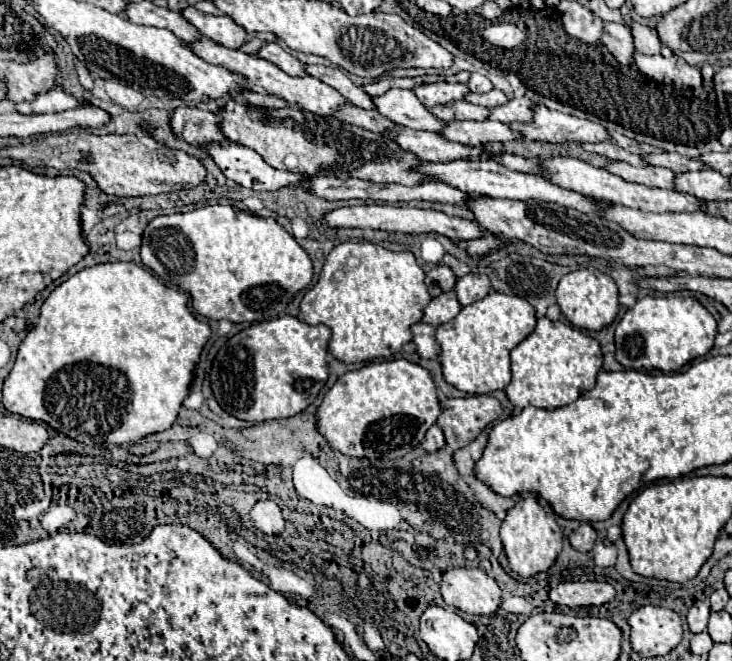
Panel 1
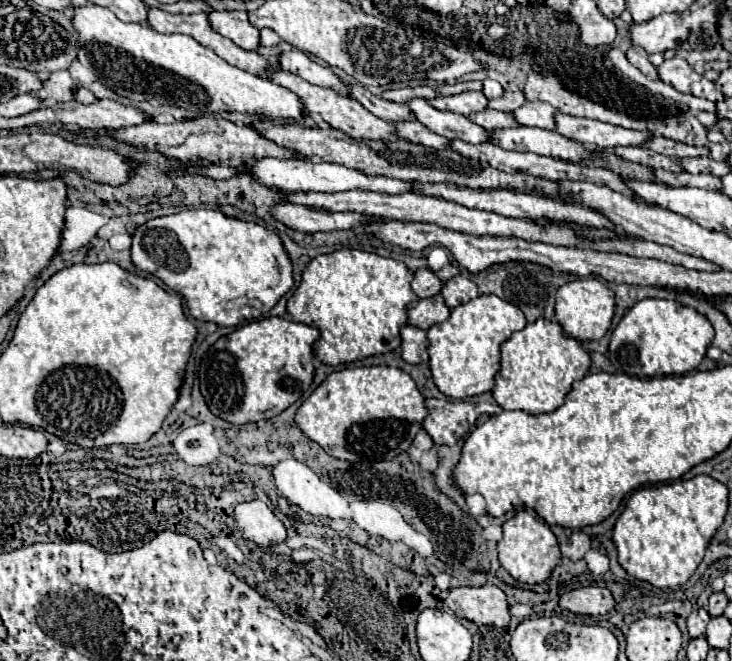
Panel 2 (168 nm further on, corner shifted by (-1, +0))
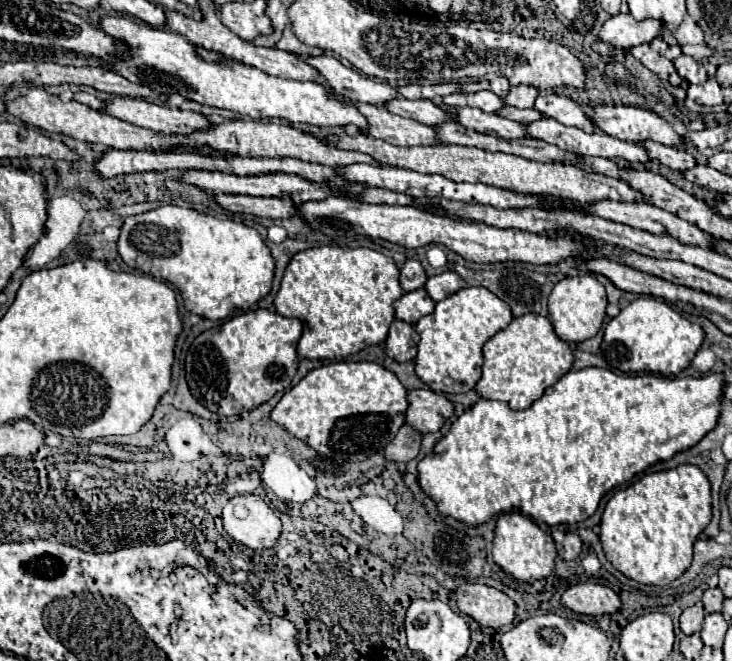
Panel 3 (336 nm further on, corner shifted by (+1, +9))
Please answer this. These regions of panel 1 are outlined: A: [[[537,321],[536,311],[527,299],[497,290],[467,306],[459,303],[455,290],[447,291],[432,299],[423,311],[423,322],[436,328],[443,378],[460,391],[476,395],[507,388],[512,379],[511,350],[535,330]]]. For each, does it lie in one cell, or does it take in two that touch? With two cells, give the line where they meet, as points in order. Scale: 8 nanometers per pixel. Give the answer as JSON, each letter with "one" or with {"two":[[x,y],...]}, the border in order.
{"A":{"two":[[462,306],[455,316],[447,322],[442,322],[436,328]]}}

